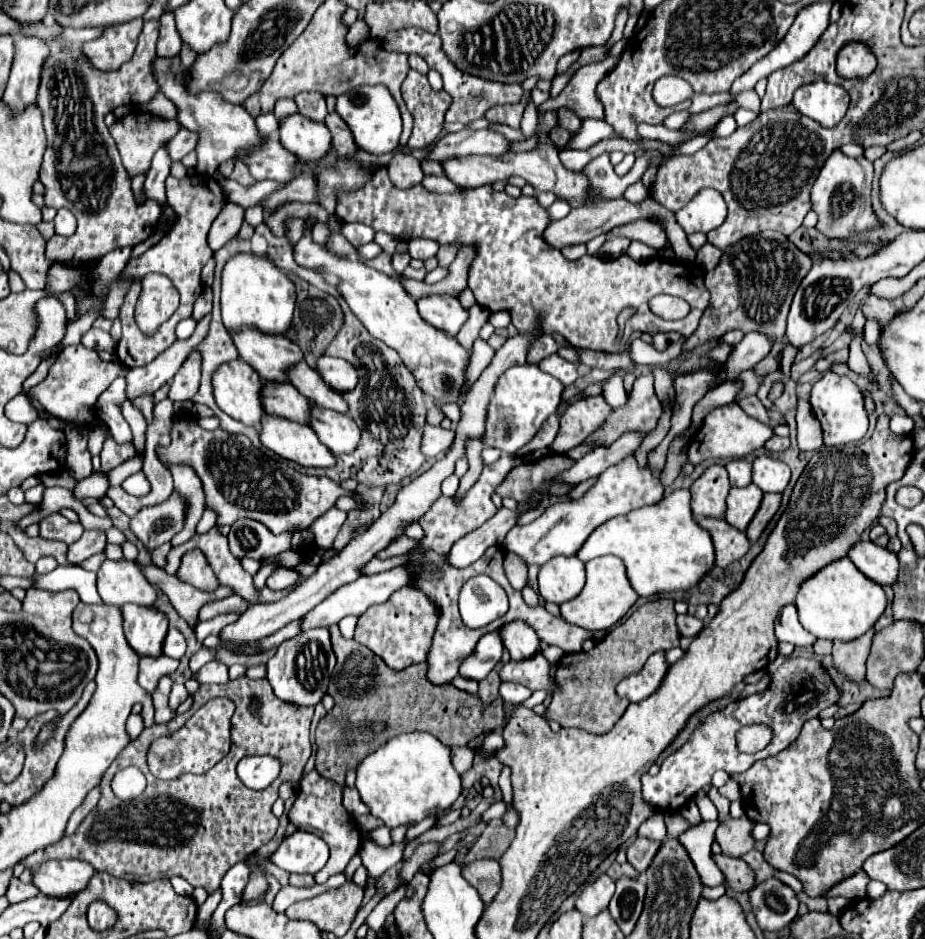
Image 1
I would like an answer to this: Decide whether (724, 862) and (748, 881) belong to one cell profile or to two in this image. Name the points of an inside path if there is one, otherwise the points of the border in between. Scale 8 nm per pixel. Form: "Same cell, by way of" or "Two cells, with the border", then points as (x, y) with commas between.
Same cell, by way of (739, 874)

